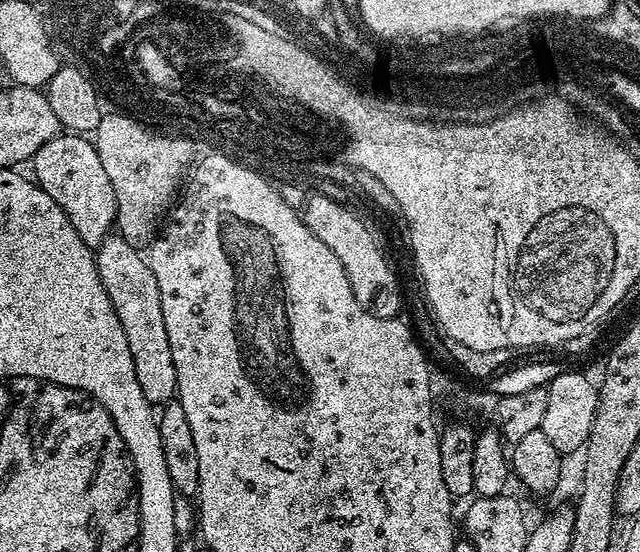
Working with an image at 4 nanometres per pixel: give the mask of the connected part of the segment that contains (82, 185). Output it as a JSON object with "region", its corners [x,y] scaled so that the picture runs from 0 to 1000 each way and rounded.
{"region":[[[106,237],[91,241],[86,252],[67,259],[67,266],[55,274],[50,299],[50,319],[58,333],[73,346],[73,353],[80,353],[80,361],[86,361],[86,368],[92,368],[98,389],[111,397],[111,411],[117,411],[133,444],[150,447],[178,420],[183,404],[180,344],[138,246]]]}

